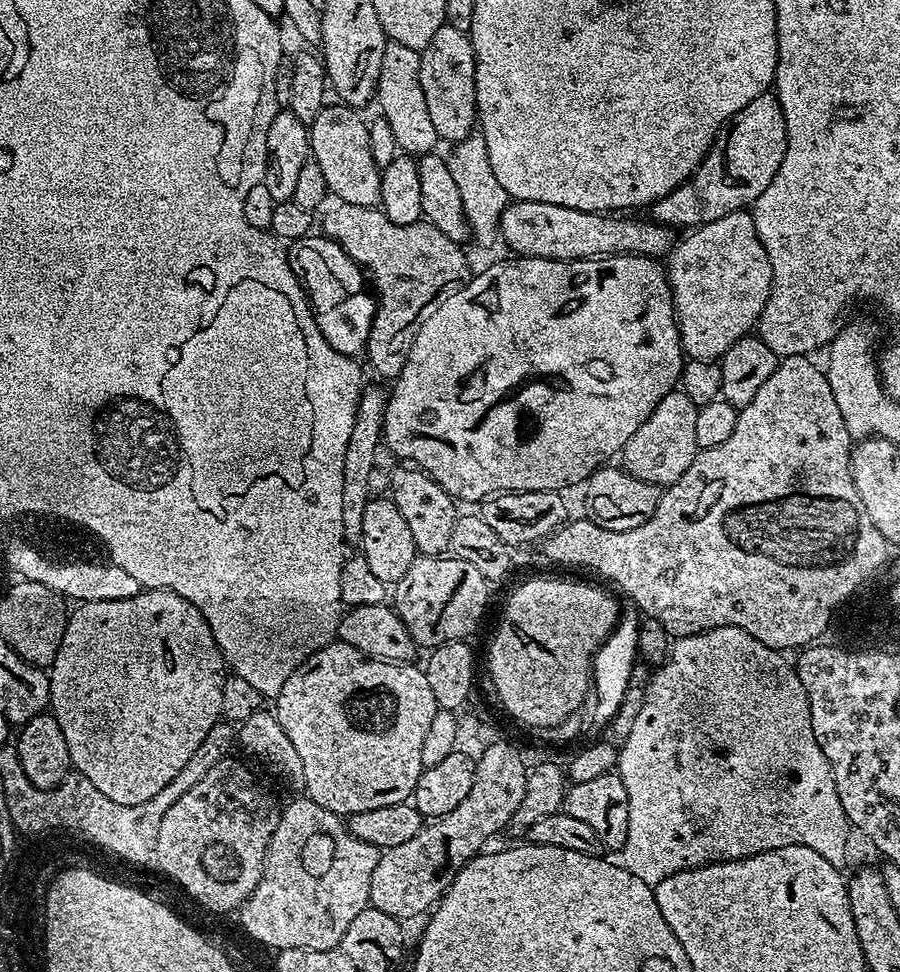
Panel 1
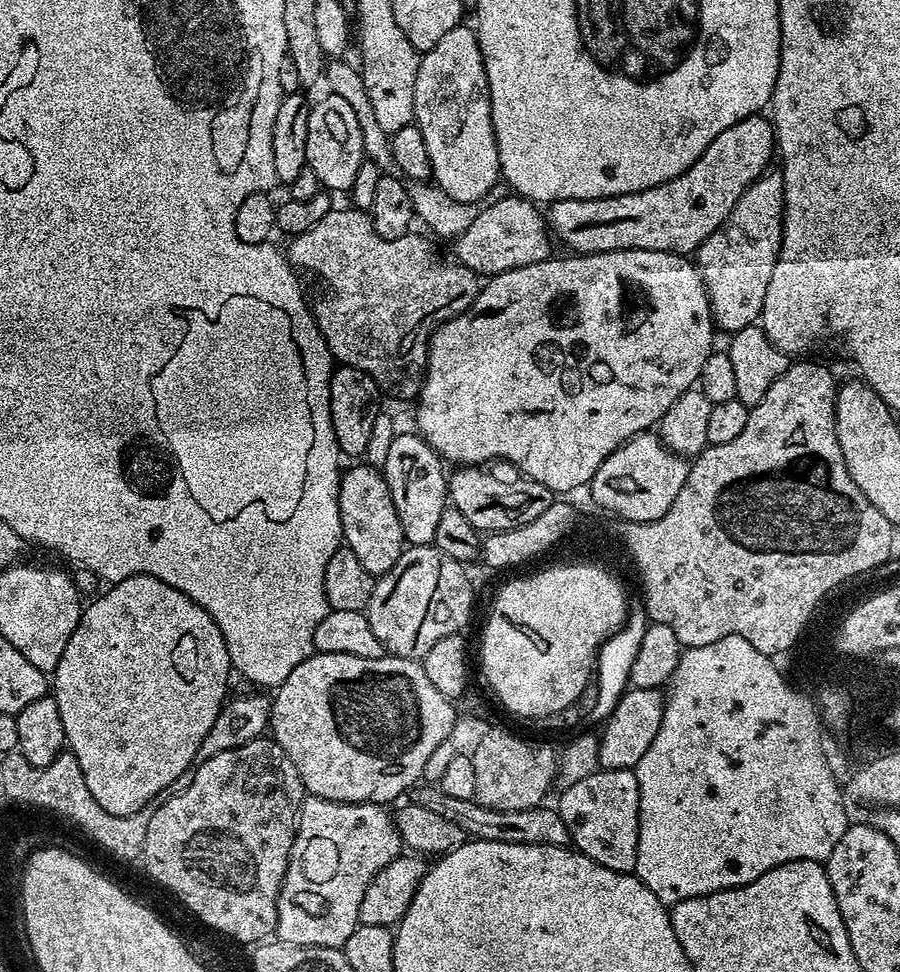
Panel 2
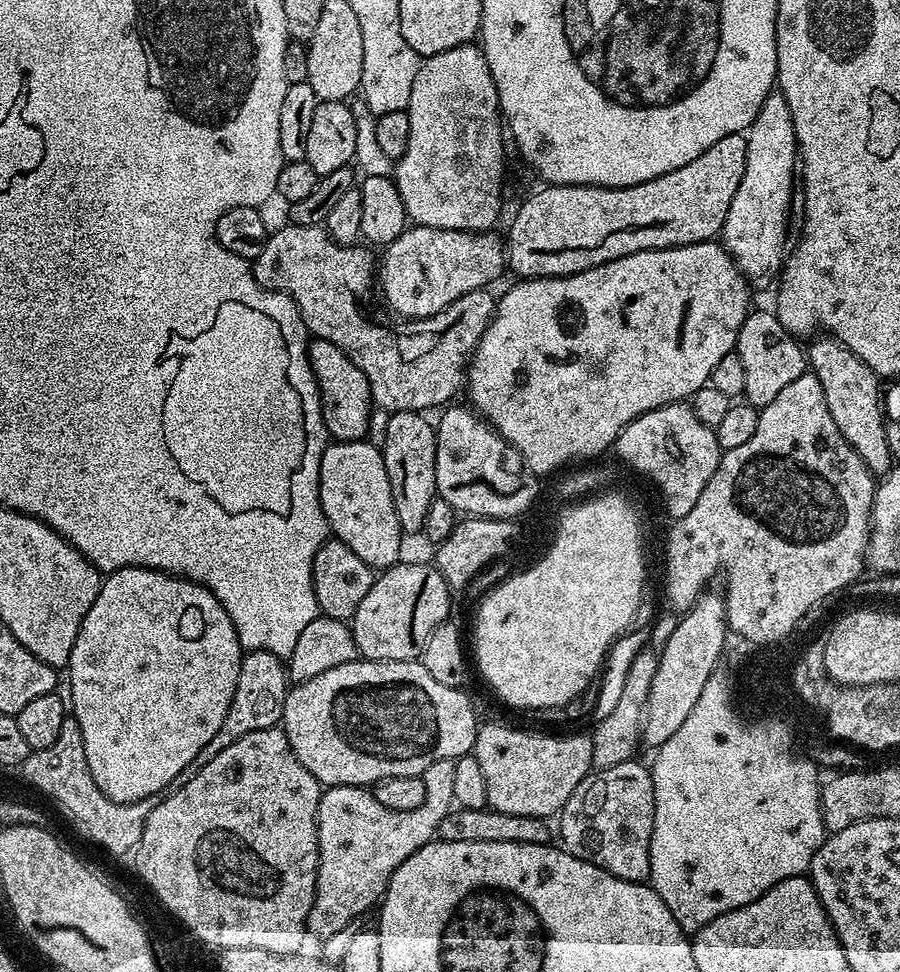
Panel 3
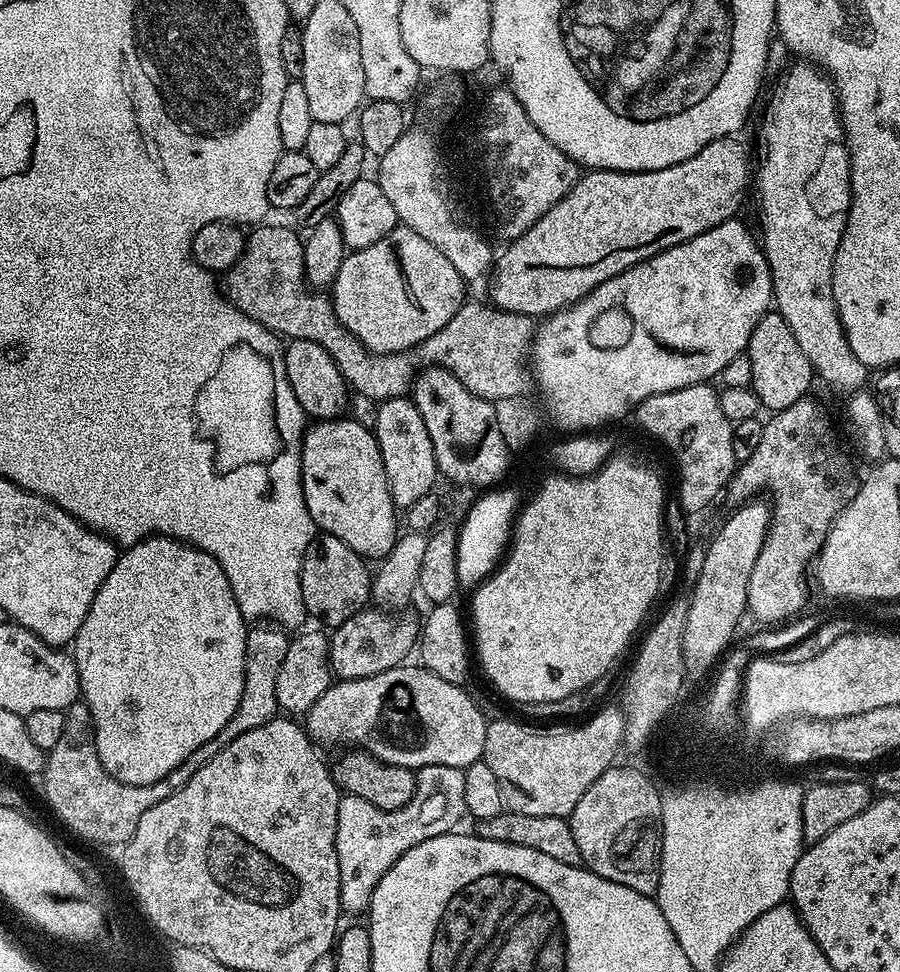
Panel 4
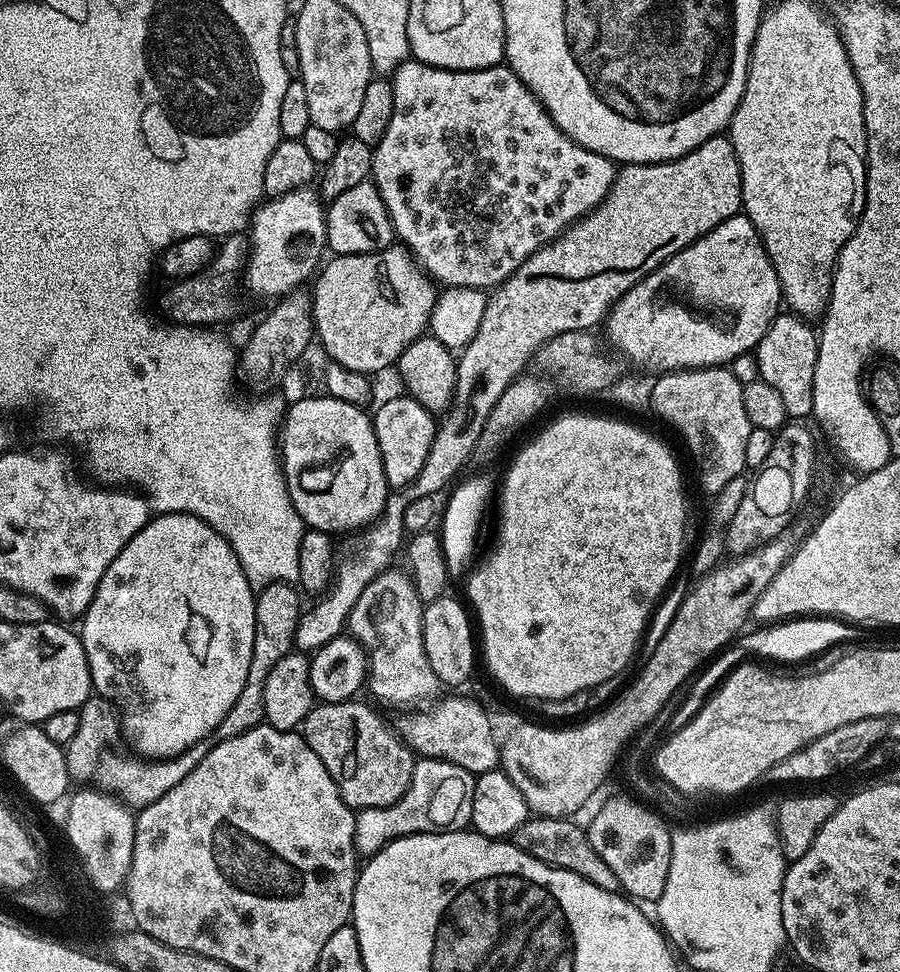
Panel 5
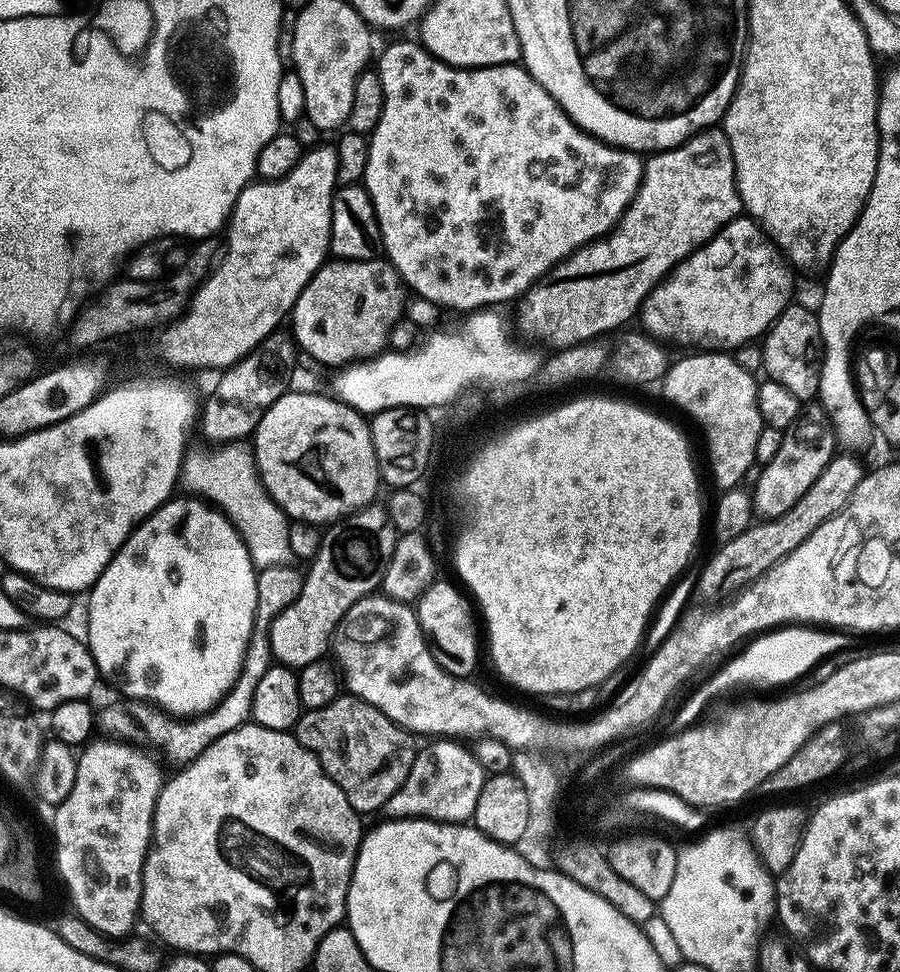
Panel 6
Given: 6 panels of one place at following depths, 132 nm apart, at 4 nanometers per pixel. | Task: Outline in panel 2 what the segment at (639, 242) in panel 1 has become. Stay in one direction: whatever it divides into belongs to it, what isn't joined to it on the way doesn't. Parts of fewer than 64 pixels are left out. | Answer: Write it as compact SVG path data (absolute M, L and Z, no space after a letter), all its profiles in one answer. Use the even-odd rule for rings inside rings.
M515 194L507 195L484 209L481 207L470 226L454 240L455 259L484 278L497 276L518 266L530 266L553 255L554 240L545 213L541 209L539 212L533 201Z

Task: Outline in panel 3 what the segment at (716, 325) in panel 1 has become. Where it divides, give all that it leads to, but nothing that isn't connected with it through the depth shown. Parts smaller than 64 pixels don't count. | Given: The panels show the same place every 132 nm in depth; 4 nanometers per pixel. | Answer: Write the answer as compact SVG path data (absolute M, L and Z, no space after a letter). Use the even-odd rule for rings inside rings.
M773 90L766 102L762 102L762 110L754 114L754 122L750 122L743 135L746 138L746 170L726 214L722 243L753 289L771 289L786 259L788 215L792 212L792 175L795 177L798 172L794 124L786 98L779 90Z

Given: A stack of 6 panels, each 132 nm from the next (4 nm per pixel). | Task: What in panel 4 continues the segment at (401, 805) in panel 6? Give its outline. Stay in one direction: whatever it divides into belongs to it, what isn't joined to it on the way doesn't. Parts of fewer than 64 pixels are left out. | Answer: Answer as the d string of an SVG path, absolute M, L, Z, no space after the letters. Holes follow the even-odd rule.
M426 766L416 772L414 798L398 810L382 810L366 798L341 795L338 806L338 874L340 875L340 906L345 913L363 913L378 882L414 846L430 838L447 836L460 819L465 819L466 786L461 769L454 766Z

